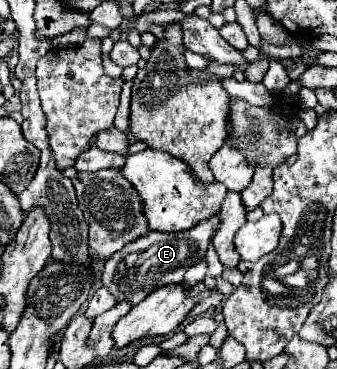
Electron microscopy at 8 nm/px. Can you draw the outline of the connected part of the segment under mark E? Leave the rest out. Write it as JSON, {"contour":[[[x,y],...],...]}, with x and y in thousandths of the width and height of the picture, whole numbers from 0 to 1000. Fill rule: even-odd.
{"contour":[[[644,575],[638,585],[596,596],[585,612],[573,612],[567,623],[549,623],[549,629],[424,634],[424,645],[407,645],[407,656],[383,656],[383,667],[359,672],[347,688],[335,688],[312,710],[306,775],[335,797],[335,808],[347,818],[383,818],[401,829],[448,786],[466,786],[466,780],[501,775],[501,770],[531,770],[543,759],[543,743],[555,737],[555,726],[608,699],[650,602],[656,602],[656,591]]]}

